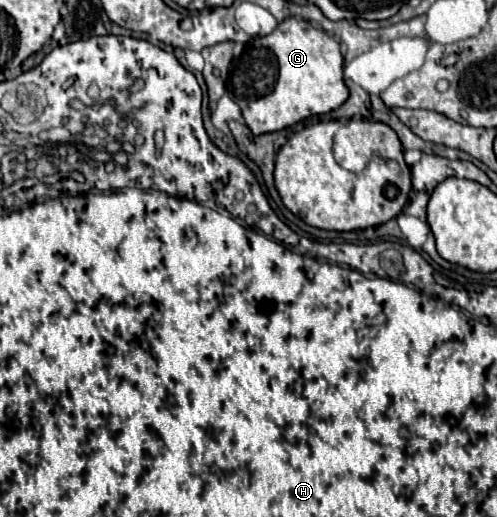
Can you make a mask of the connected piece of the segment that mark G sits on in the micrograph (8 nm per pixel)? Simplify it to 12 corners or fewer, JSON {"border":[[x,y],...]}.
{"border":[[303,19],[251,39],[227,87],[253,135],[347,101],[341,47]]}

